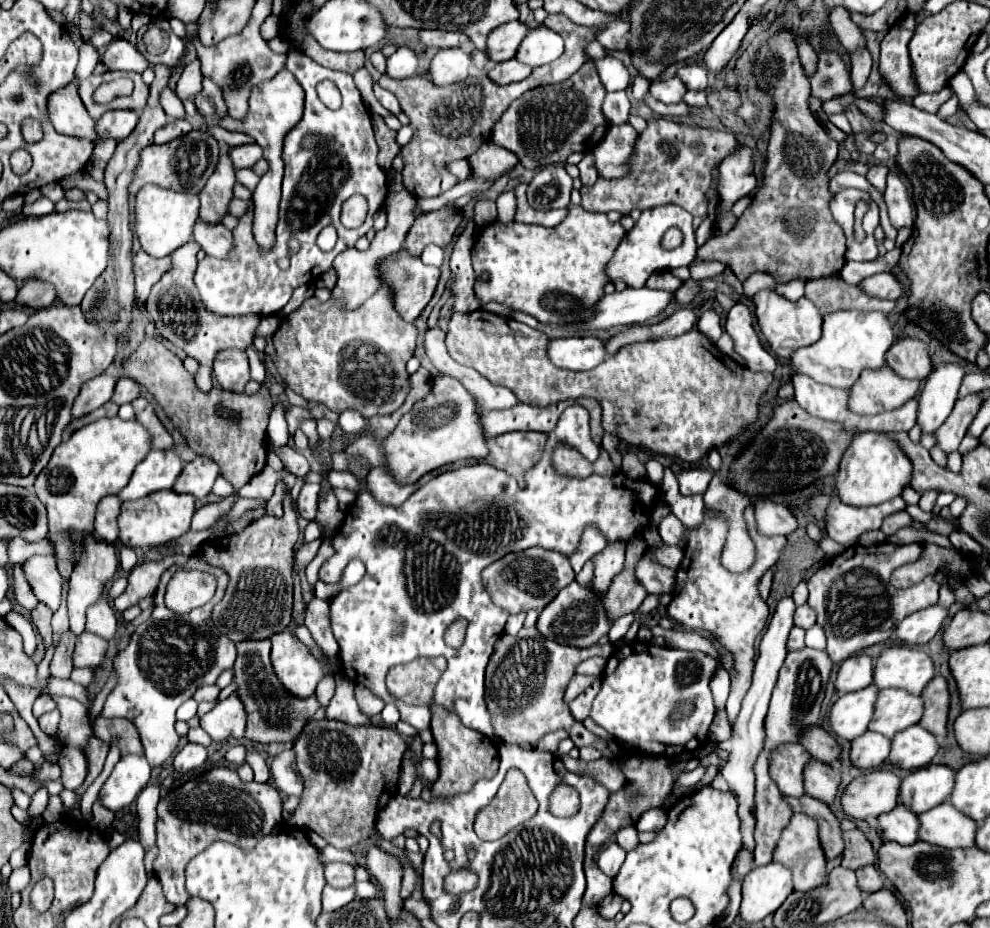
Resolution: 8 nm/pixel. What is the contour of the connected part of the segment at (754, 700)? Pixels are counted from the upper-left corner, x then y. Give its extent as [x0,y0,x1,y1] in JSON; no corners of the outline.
[718,598,795,852]

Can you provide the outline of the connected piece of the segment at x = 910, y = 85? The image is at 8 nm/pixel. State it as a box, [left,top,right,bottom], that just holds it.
[881,26,917,96]

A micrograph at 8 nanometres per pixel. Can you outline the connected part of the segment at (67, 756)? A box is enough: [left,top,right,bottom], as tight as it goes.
[59,746,87,790]

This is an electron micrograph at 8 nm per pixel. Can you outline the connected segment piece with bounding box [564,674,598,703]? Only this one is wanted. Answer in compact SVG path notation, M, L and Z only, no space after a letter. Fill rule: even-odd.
M575 674L573 678L570 680L569 685L564 694L564 701L569 703L573 699L575 699L585 688L589 688L591 686L591 682L596 680L597 676L588 676Z

